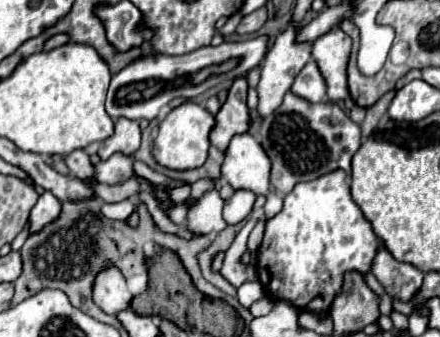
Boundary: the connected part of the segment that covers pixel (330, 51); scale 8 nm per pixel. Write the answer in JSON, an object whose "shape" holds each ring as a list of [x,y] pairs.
{"shape":[[[340,25],[314,41],[312,59],[318,63],[318,69],[326,79],[330,101],[344,101],[348,97],[346,63],[350,47],[352,39],[348,39],[348,35],[340,31]]]}

